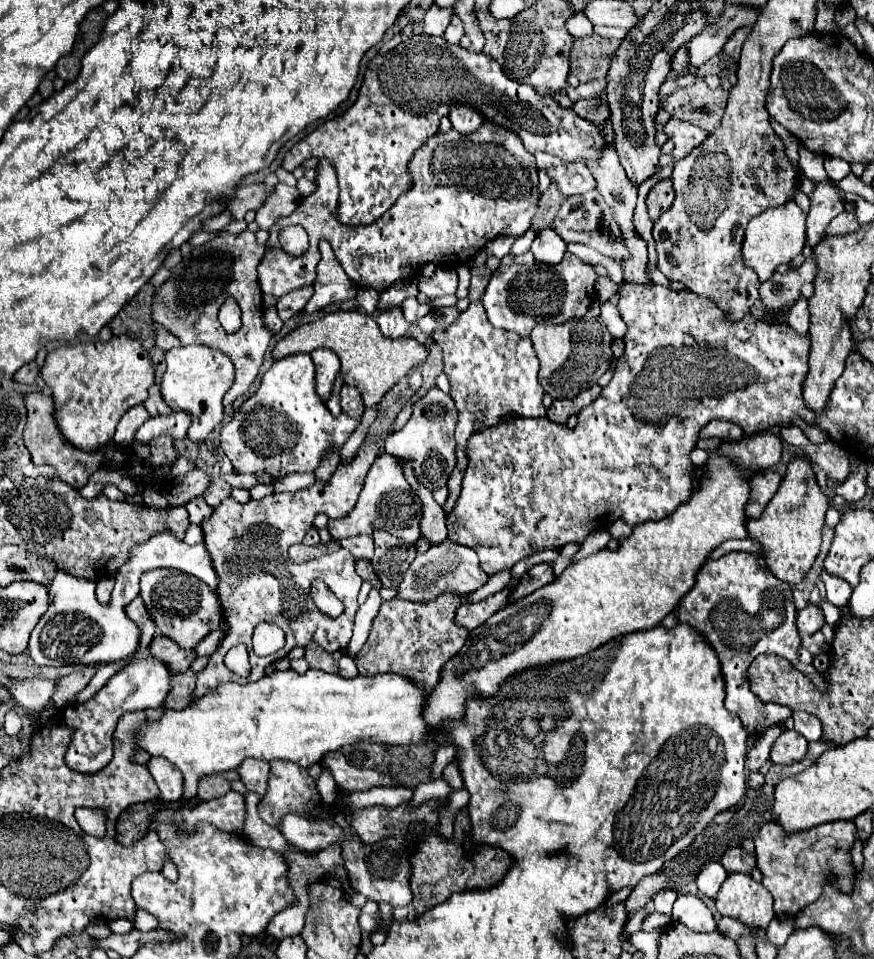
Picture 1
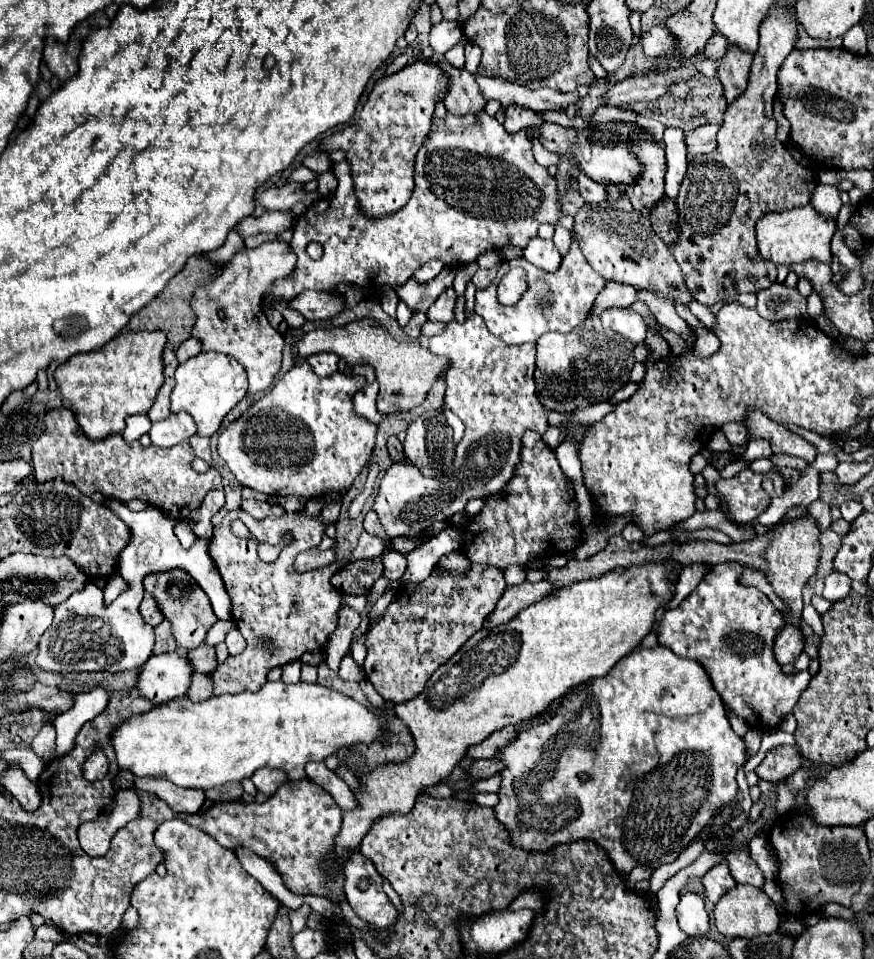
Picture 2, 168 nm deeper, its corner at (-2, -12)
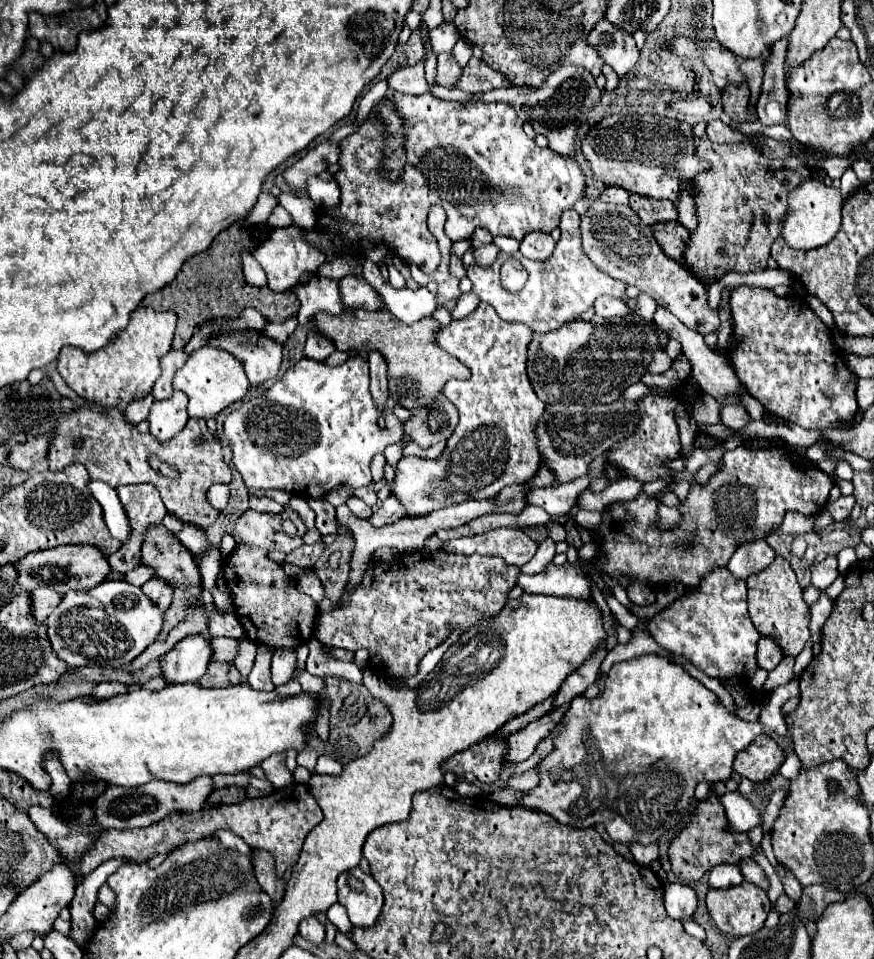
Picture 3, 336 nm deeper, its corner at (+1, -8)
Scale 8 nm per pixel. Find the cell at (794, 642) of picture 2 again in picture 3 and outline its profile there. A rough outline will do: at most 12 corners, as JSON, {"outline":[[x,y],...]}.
{"outline":[[761,637],[759,667],[771,671],[783,659],[783,649],[773,637]]}

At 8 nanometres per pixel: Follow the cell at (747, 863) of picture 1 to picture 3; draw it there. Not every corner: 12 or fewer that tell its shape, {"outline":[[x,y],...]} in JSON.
{"outline":[[741,859],[739,869],[745,881],[768,890],[763,869],[751,859]]}

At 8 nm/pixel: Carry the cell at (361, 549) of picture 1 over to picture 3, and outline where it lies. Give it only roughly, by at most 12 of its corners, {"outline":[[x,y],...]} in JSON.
{"outline":[[387,497],[371,515],[373,527],[401,519],[405,509],[395,497]]}

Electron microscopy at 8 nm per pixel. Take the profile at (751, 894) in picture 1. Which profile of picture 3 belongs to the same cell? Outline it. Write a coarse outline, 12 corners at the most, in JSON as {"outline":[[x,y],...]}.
{"outline":[[749,881],[709,889],[707,909],[723,933],[763,927],[771,901]]}

